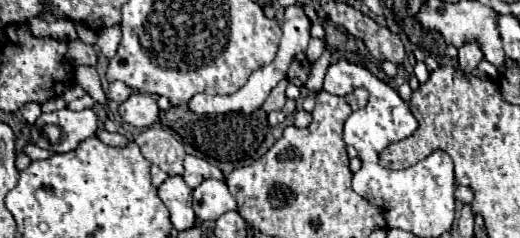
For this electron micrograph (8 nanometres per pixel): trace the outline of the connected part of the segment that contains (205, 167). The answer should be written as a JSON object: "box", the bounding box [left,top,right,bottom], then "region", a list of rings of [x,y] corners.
{"box":[183,156,224,188],"region":[[[186,156],[183,162],[184,167],[184,180],[186,180],[186,184],[190,186],[190,188],[196,188],[196,186],[200,186],[200,182],[204,180],[204,178],[220,178],[220,180],[224,180],[224,176],[222,176],[222,172],[214,166],[214,164],[210,164],[210,162],[206,162],[206,160],[202,160],[202,158],[198,158],[198,156]]]}

